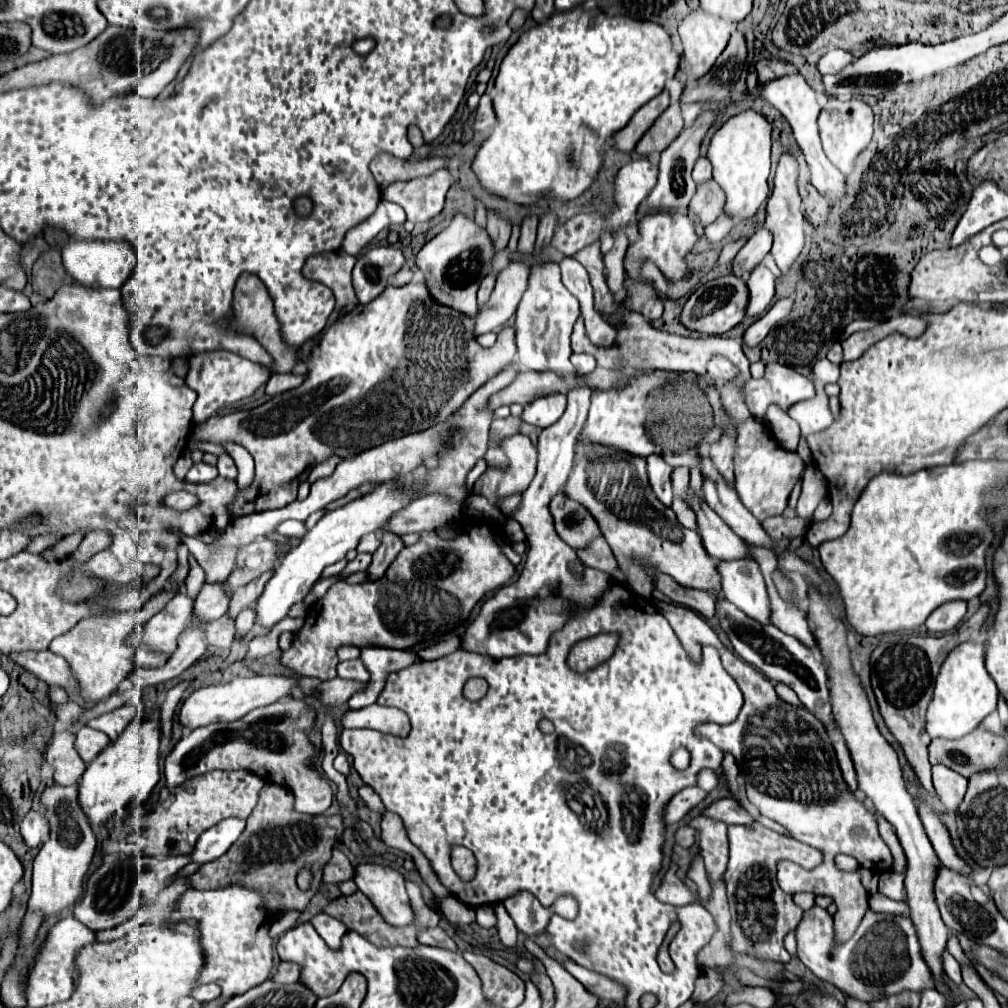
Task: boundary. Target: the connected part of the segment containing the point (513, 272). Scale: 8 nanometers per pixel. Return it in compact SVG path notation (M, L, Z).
M511 261L497 275L497 285L491 293L491 299L479 307L475 317L475 331L479 331L479 335L499 331L507 325L527 289L527 277L529 267L519 261Z

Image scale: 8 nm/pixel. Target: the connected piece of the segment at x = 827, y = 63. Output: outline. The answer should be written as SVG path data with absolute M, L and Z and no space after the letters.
M831 49L821 57L821 61L817 63L817 69L823 75L829 75L829 73L833 75L835 71L841 71L841 67L847 67L849 63L853 63L853 59L855 57L843 49Z

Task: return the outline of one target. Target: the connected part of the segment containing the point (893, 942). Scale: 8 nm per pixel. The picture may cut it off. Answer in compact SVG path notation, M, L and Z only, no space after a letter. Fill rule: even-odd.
M813 905L797 925L797 957L819 979L837 985L843 993L861 1001L897 995L907 989L935 989L935 979L923 959L913 921L905 915L875 913L873 909L867 909L855 935L847 943L837 943L833 915L827 909Z

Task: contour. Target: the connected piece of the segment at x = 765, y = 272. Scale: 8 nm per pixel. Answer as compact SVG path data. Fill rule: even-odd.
M761 263L751 271L747 279L747 287L749 287L747 313L749 315L763 313L775 295L775 275Z

